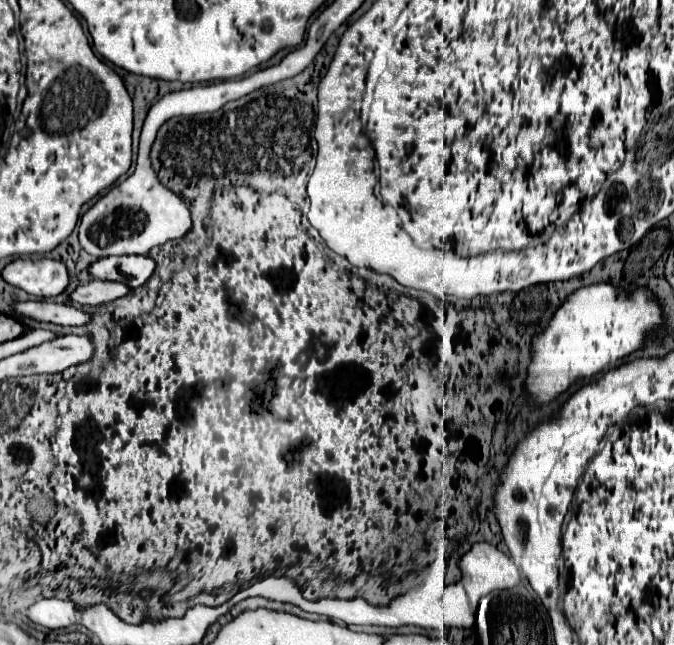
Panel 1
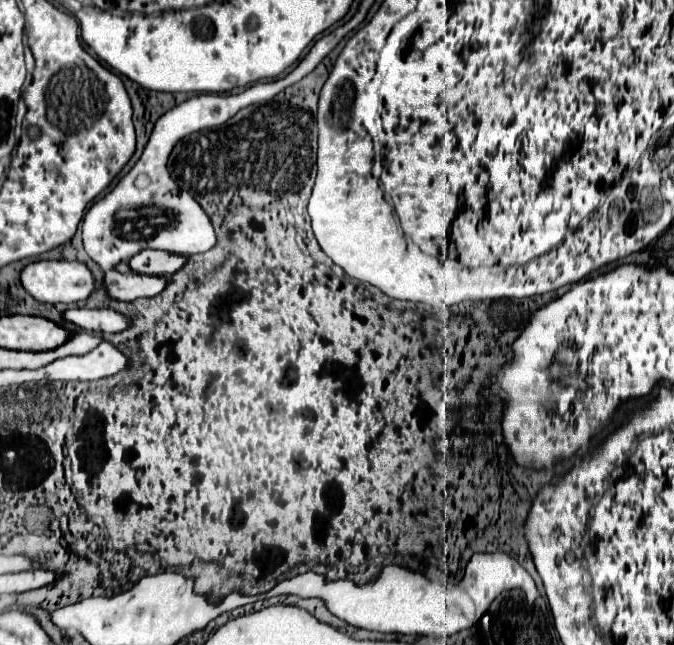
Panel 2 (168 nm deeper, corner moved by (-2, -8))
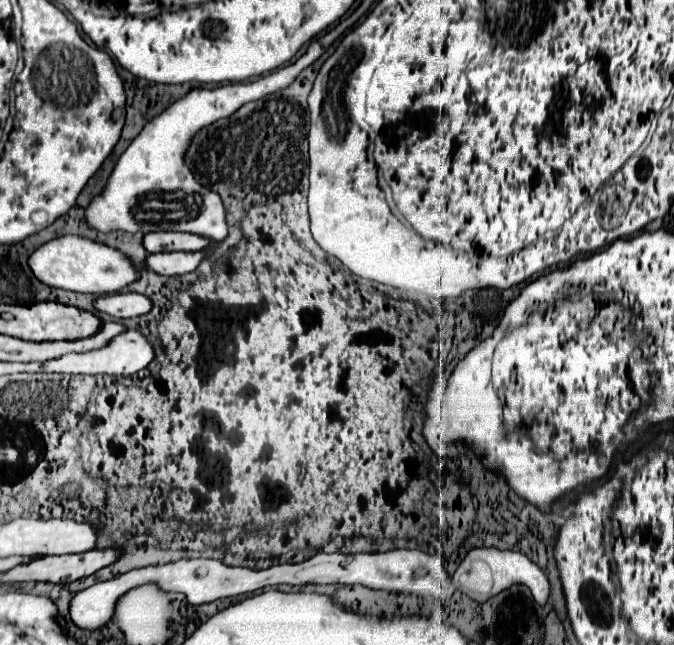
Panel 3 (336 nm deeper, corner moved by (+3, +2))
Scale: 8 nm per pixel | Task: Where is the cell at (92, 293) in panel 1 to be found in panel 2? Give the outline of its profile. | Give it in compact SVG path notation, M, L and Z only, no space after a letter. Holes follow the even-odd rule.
M117 270L105 272L105 286L111 298L131 302L135 298L157 296L171 282L169 276L149 276L149 274L121 274Z

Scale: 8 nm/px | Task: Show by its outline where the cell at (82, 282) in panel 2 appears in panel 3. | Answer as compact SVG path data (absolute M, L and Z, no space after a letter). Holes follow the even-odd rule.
M70 234L40 246L28 258L28 266L36 274L36 278L40 278L40 282L44 282L46 286L56 286L72 292L90 292L90 294L110 294L128 286L138 278L136 268L122 252L104 246L100 242Z

